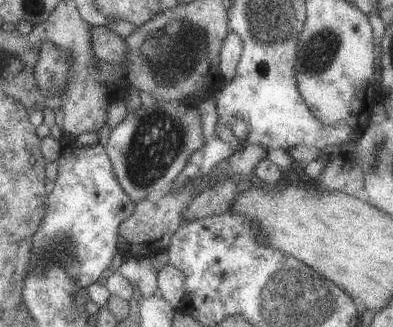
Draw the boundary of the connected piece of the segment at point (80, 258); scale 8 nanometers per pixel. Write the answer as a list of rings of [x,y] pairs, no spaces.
[[[49,134],[40,140],[39,147],[46,163],[56,161],[57,175],[53,182],[53,191],[47,195],[45,201],[47,205],[45,215],[31,237],[31,252],[37,257],[44,254],[49,256],[53,263],[67,269],[67,273],[79,287],[86,289],[90,284],[96,283],[104,271],[107,271],[115,253],[118,252],[118,227],[133,214],[134,204],[119,186],[107,153],[101,145],[78,147],[68,139],[53,139]]]

